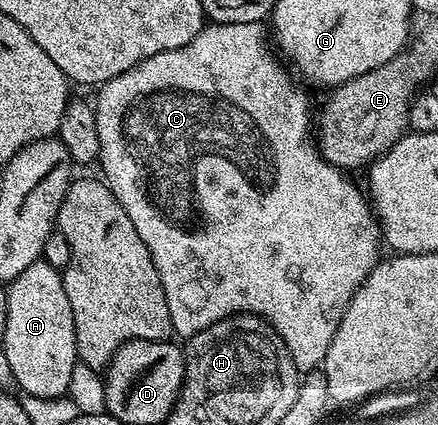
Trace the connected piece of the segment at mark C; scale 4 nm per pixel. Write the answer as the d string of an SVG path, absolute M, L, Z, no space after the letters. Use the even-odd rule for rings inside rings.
M208 22L201 33L189 41L189 45L181 45L181 49L169 49L165 53L153 53L153 57L145 57L145 61L133 65L133 69L125 69L125 73L102 84L98 88L99 96L93 99L99 142L97 163L103 166L103 182L113 197L117 197L121 209L129 213L133 229L137 229L141 241L145 241L153 257L153 265L165 289L172 332L176 336L190 337L217 321L228 319L230 315L259 315L281 337L289 349L289 357L293 357L295 368L300 373L306 373L322 364L349 301L367 280L376 263L380 262L381 232L364 188L360 184L358 187L346 170L340 170L319 154L313 138L311 103L306 93L287 76L286 69L275 60L276 52L269 46L269 35L265 27L263 32L263 27L262 22Z

